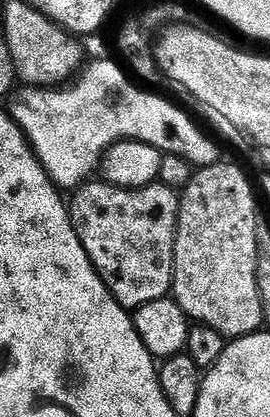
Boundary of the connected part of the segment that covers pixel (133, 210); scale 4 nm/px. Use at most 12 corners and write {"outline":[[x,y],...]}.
{"outline":[[104,180],[69,219],[125,310],[170,297],[178,191]]}

